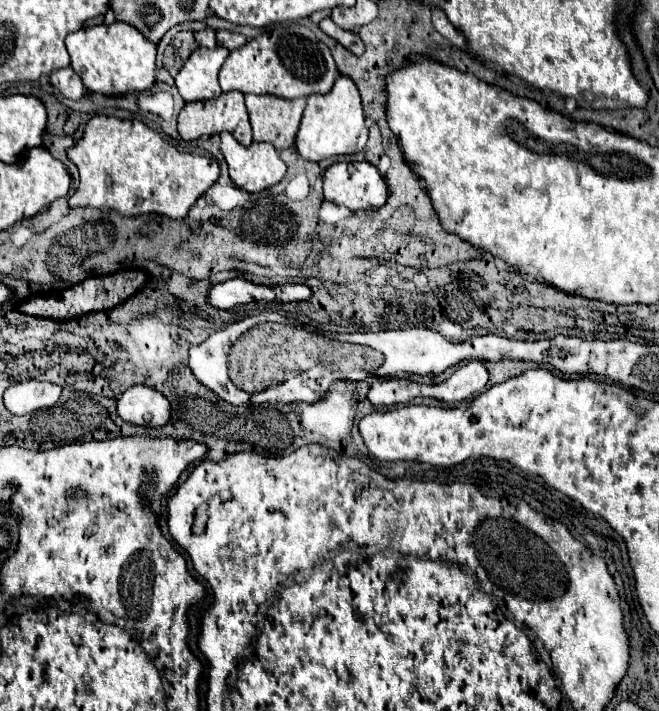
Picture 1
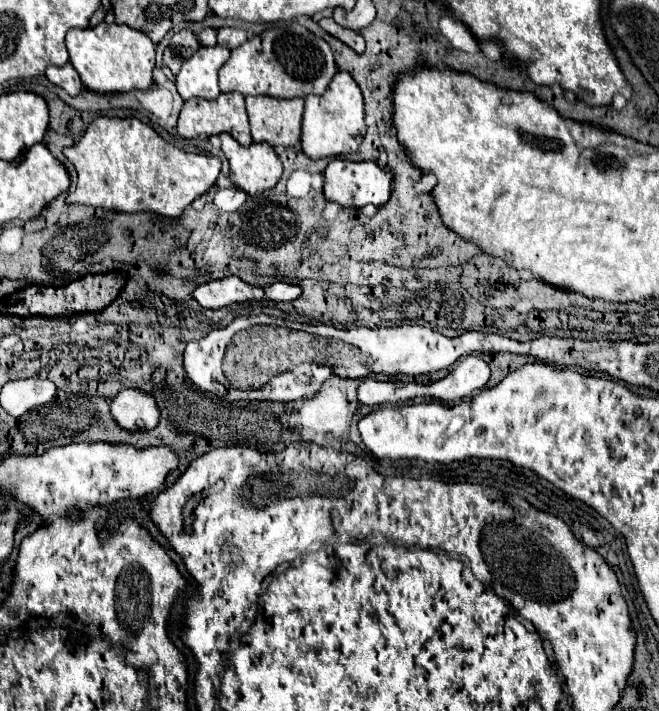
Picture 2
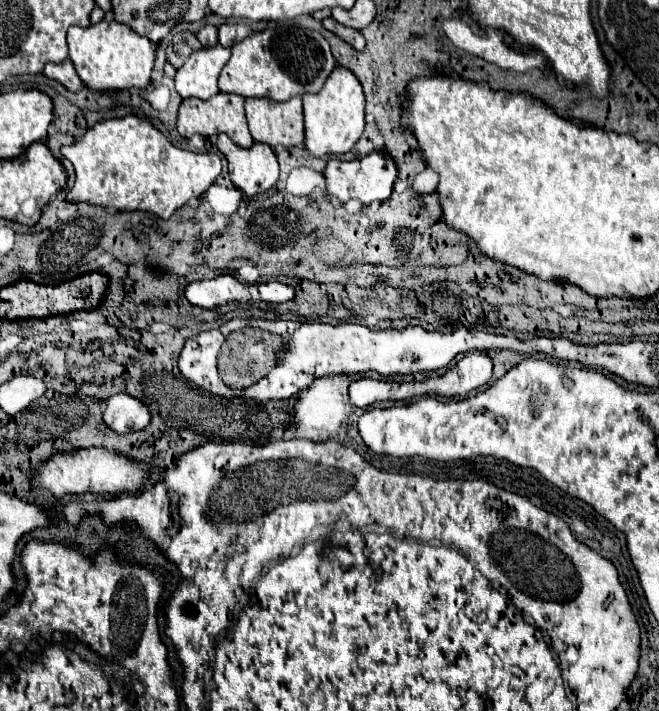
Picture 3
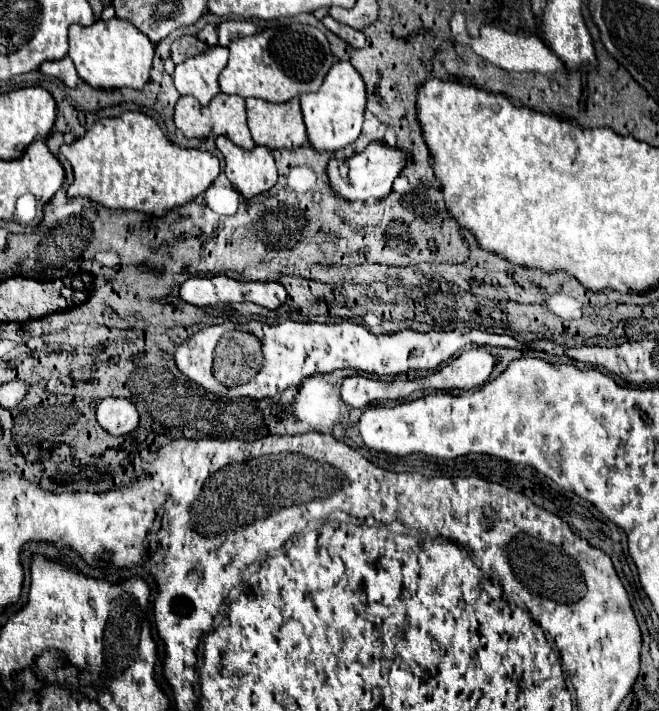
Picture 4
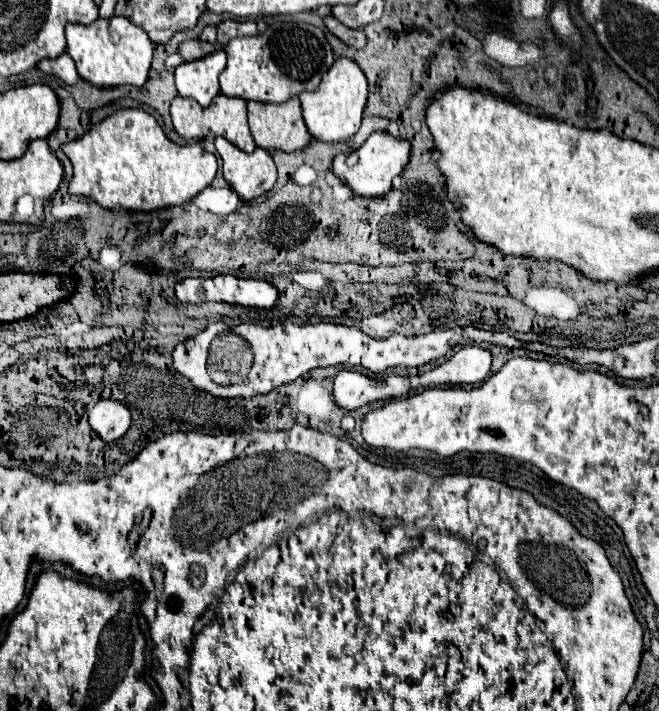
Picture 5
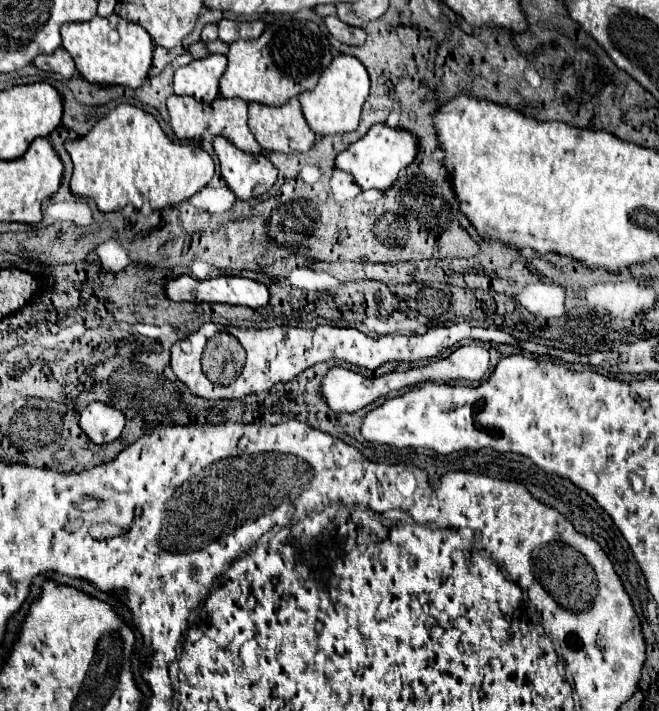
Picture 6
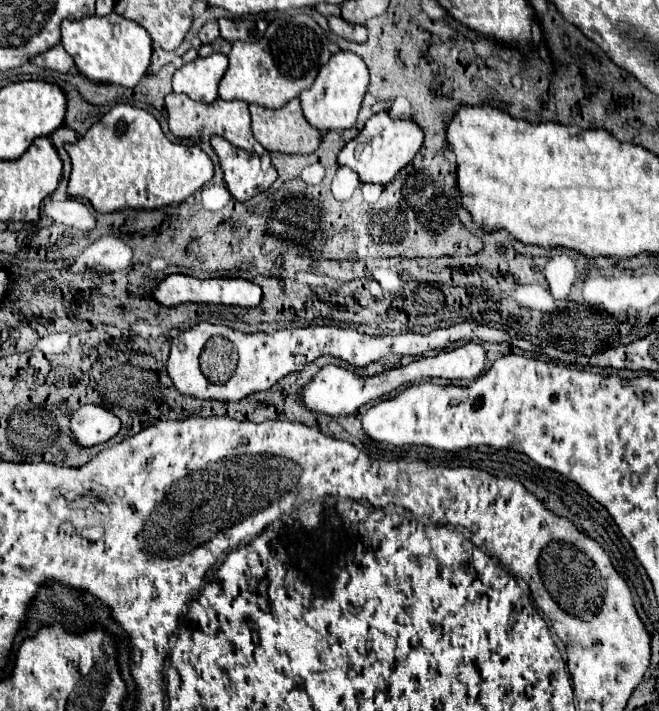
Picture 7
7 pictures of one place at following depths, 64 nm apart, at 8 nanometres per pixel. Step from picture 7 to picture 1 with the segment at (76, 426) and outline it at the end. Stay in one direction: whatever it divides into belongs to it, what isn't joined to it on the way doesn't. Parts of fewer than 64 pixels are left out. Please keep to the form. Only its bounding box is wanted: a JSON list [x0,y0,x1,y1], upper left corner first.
[118,384,170,426]

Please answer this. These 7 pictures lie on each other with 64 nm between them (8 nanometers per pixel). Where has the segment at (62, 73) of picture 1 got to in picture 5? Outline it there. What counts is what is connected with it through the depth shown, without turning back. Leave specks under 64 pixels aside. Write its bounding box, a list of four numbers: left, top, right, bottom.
[38,54,80,84]

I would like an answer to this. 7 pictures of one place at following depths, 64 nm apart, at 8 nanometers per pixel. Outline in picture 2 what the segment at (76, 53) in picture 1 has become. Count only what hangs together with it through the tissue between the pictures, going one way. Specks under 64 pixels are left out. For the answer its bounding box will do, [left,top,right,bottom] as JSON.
[66,24,154,94]

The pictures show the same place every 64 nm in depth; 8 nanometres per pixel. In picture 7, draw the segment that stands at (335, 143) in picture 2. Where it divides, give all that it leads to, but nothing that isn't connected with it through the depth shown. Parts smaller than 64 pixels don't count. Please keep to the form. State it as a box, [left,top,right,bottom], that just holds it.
[300,50,370,132]

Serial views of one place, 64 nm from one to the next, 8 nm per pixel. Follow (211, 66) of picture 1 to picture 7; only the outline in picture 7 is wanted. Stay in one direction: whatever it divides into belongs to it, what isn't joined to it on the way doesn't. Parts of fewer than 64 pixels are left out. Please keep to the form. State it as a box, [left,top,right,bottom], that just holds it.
[174,52,228,102]

